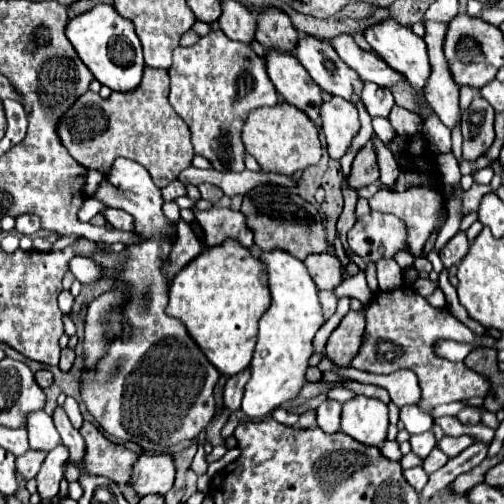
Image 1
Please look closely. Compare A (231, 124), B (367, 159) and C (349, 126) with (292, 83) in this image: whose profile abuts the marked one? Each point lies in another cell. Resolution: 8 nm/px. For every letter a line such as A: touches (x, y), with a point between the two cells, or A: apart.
A: touches (270, 79)
B: apart
C: touches (320, 114)

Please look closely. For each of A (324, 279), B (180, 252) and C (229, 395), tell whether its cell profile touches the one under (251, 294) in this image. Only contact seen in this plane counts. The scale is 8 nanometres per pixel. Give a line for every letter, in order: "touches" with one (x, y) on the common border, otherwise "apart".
A: apart
B: touches (187, 263)
C: touches (238, 372)

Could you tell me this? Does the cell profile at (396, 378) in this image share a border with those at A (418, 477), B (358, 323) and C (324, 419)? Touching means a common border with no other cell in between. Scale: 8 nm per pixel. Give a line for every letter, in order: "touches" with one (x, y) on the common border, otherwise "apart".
A: apart
B: touches (333, 362)
C: apart

